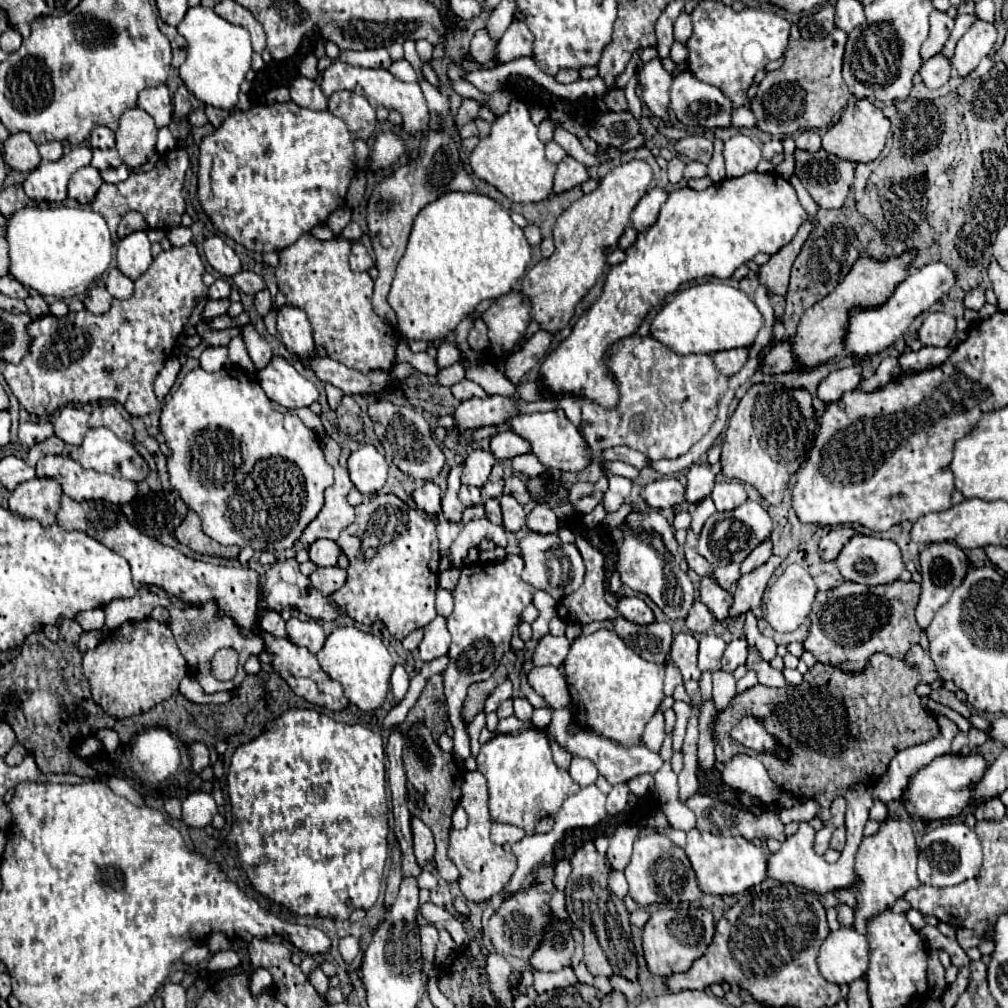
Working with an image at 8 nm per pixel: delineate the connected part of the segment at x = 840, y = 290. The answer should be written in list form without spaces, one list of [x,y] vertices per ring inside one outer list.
[[[908,250],[908,252],[902,252],[900,256],[892,256],[886,260],[878,260],[872,256],[860,256],[860,260],[856,260],[852,270],[848,272],[848,276],[824,300],[820,300],[820,304],[814,304],[802,316],[802,320],[798,324],[798,332],[792,340],[792,348],[794,348],[798,362],[804,368],[816,368],[816,366],[826,364],[828,360],[844,354],[850,310],[880,308],[894,294],[898,284],[902,284],[906,280],[906,276],[910,274],[912,262],[916,258],[918,258],[916,250]]]

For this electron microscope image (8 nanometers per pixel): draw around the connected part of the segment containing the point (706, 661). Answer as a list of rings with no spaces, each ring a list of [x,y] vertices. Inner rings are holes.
[[[706,634],[704,638],[700,638],[698,668],[700,670],[720,670],[724,650],[726,650],[726,642],[720,636]]]

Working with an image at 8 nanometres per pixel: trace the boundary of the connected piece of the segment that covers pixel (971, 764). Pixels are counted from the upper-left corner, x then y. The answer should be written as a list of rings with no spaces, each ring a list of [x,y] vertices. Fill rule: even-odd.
[[[944,754],[940,758],[934,758],[928,766],[918,770],[910,778],[902,796],[902,804],[906,812],[916,820],[918,818],[946,820],[946,818],[958,816],[968,806],[972,790],[976,782],[982,778],[984,770],[986,770],[986,760],[980,754],[970,754],[970,756]]]

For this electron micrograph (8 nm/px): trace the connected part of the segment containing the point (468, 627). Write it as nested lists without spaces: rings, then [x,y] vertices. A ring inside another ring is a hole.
[[[512,554],[498,564],[478,562],[462,568],[460,582],[452,590],[454,612],[446,620],[448,632],[452,634],[452,644],[448,650],[450,664],[444,670],[444,694],[454,728],[454,752],[460,764],[470,756],[470,738],[462,720],[462,702],[466,698],[466,690],[470,684],[488,680],[492,676],[502,656],[510,650],[510,638],[520,622],[522,610],[532,602],[534,596],[534,588],[520,578],[522,570],[524,560]]]

